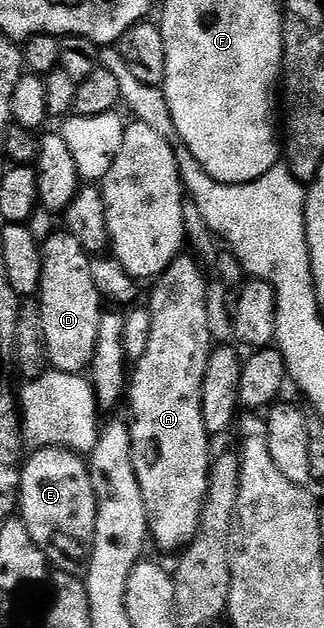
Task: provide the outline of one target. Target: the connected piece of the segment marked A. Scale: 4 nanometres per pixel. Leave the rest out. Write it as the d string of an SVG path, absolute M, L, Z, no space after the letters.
M180 255L175 262L165 270L154 282L155 290L151 293L151 330L149 331L149 347L145 347L145 355L141 355L139 361L134 362L133 372L129 377L129 401L131 397L131 417L129 416L129 428L131 431L131 450L133 451L133 467L137 471L137 483L141 483L141 495L145 499L147 519L149 522L149 537L163 549L176 549L182 551L199 533L199 524L203 514L203 502L207 499L207 488L211 482L211 466L213 464L213 452L211 453L211 441L201 407L201 387L205 379L205 367L211 358L213 342L209 331L209 307L207 306L207 290L209 282L203 274L204 266L194 256Z

